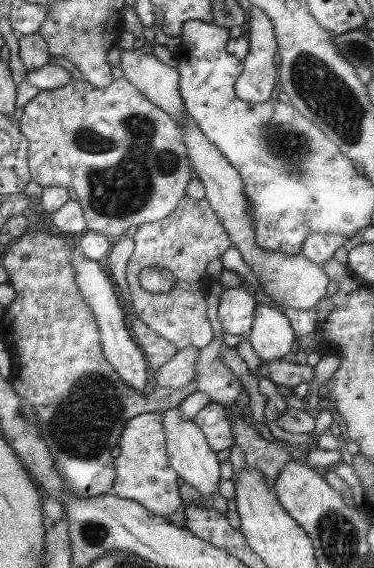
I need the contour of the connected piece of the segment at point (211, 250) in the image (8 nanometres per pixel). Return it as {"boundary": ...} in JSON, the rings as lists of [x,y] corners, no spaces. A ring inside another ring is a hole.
{"boundary":[[[184,195],[168,217],[138,225],[132,241],[134,250],[125,271],[126,297],[131,311],[147,328],[173,343],[177,350],[189,345],[198,349],[207,346],[211,340],[211,328],[207,322],[205,296],[210,287],[210,276],[207,276],[205,268],[209,260],[220,259],[232,243],[216,211],[205,197],[194,199]],[[145,267],[170,270],[176,276],[176,283],[165,294],[145,292],[139,283],[140,271]]]}

